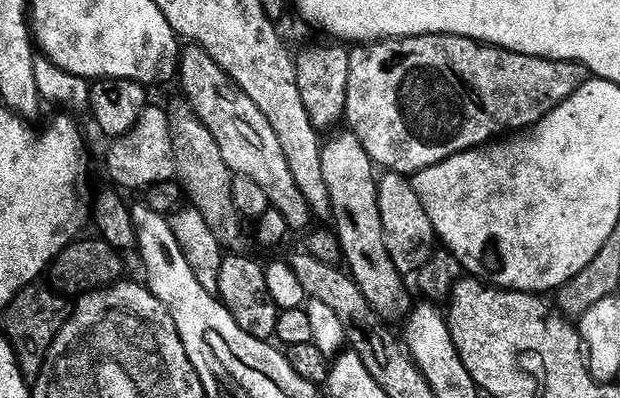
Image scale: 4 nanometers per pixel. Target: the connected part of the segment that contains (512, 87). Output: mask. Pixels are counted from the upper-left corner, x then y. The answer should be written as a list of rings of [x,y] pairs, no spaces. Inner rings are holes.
[[[422,35],[421,37],[393,37],[386,41],[377,41],[375,43],[364,43],[359,47],[353,48],[349,52],[350,59],[350,79],[348,80],[348,90],[346,91],[346,118],[347,128],[362,143],[362,147],[366,151],[366,155],[370,155],[373,166],[379,167],[381,170],[390,173],[403,173],[405,175],[415,175],[421,173],[423,169],[434,167],[438,163],[442,163],[446,159],[450,159],[454,155],[466,152],[467,149],[479,149],[480,146],[489,144],[493,139],[499,138],[501,135],[511,134],[513,131],[523,131],[531,129],[533,125],[537,125],[543,117],[550,111],[554,111],[554,107],[558,107],[566,99],[570,99],[570,95],[574,95],[574,91],[578,91],[578,87],[582,87],[585,81],[589,80],[590,74],[585,65],[579,65],[577,61],[551,61],[549,57],[531,57],[525,53],[512,53],[509,49],[499,49],[496,45],[485,45],[482,41],[475,41],[469,37],[455,37],[454,35]]]

